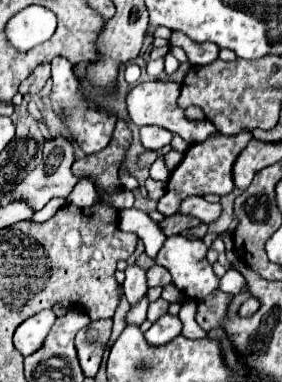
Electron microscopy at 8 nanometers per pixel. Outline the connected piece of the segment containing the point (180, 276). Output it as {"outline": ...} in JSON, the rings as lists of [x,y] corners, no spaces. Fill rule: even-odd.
{"outline":[[[170,236],[158,252],[156,264],[170,272],[172,284],[180,292],[192,300],[204,300],[218,288],[218,278],[206,260],[206,250],[202,240]]]}

